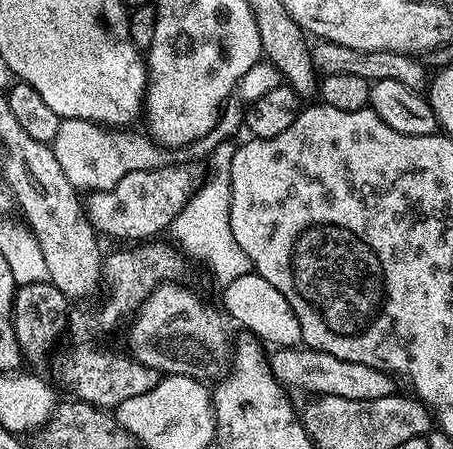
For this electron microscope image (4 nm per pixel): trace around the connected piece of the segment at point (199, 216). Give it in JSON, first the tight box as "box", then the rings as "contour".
{"box":[170,140,253,286],"contour":[[[233,140],[220,143],[208,157],[211,176],[199,184],[191,198],[188,199],[182,212],[172,223],[170,228],[179,245],[181,252],[206,265],[213,277],[226,286],[234,279],[242,277],[253,270],[252,262],[242,252],[242,247],[233,237],[230,227],[230,197],[232,196],[232,163],[237,144]]]}

